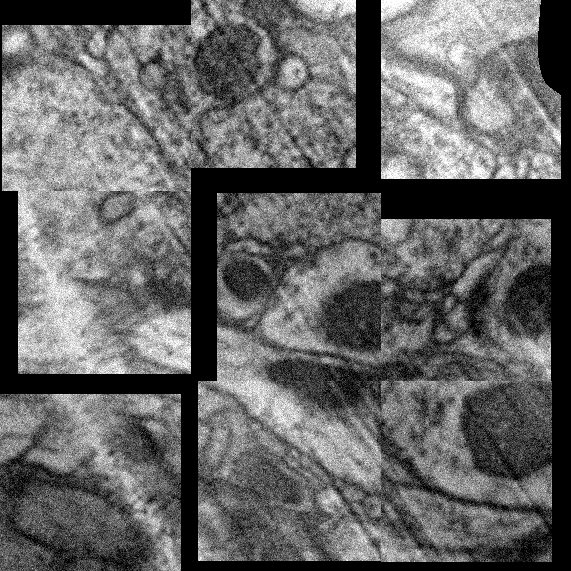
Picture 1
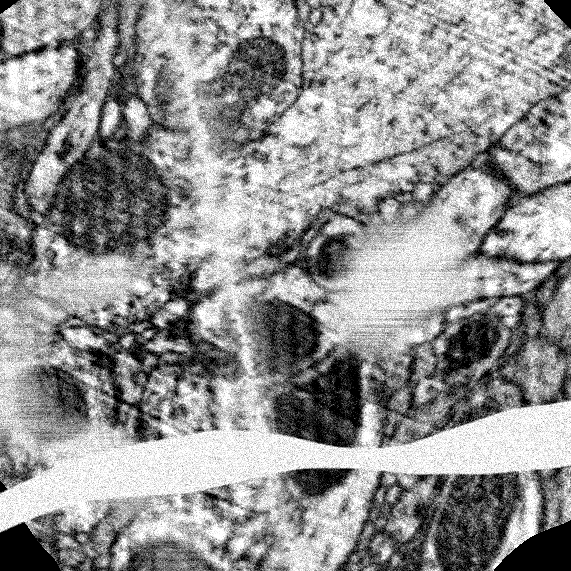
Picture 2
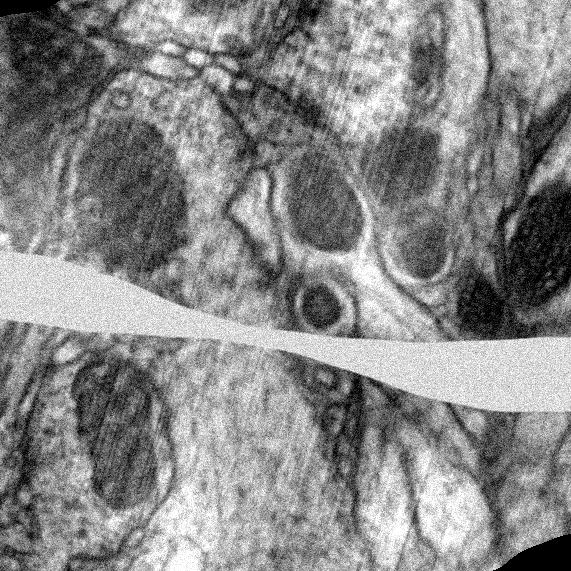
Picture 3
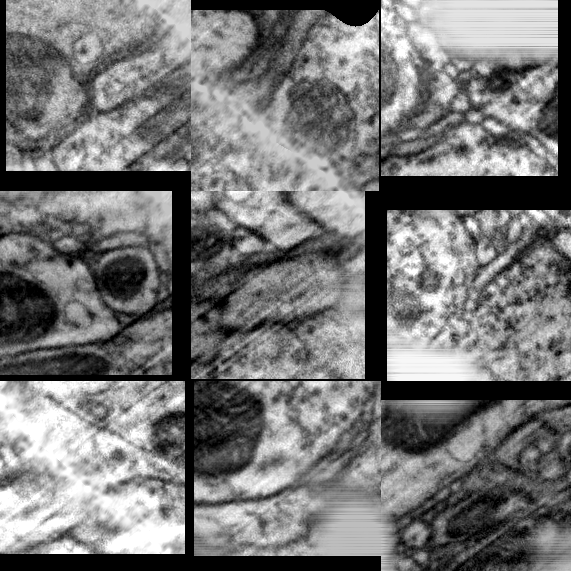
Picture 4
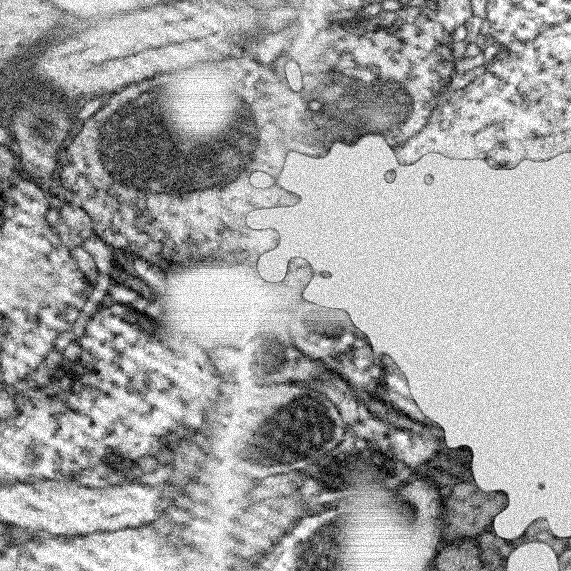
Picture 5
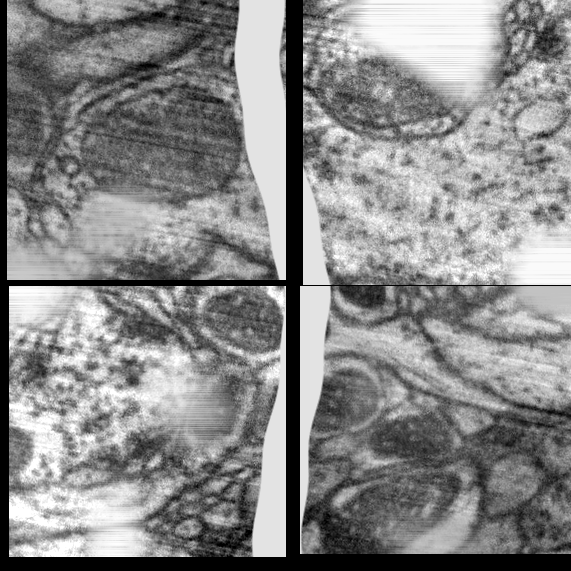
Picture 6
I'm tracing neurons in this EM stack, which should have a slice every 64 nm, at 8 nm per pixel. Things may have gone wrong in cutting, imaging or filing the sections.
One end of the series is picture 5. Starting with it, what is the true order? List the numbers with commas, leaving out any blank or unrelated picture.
5, 6, 3, 2, 4, 1

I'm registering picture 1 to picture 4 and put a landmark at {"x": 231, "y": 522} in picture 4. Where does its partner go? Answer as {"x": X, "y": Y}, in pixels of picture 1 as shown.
{"x": 496, "y": 525}

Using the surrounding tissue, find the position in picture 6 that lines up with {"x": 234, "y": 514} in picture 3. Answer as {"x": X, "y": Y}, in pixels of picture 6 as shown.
{"x": 492, "y": 181}

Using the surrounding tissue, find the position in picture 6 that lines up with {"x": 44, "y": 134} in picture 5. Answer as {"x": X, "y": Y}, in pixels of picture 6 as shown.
{"x": 24, "y": 143}

